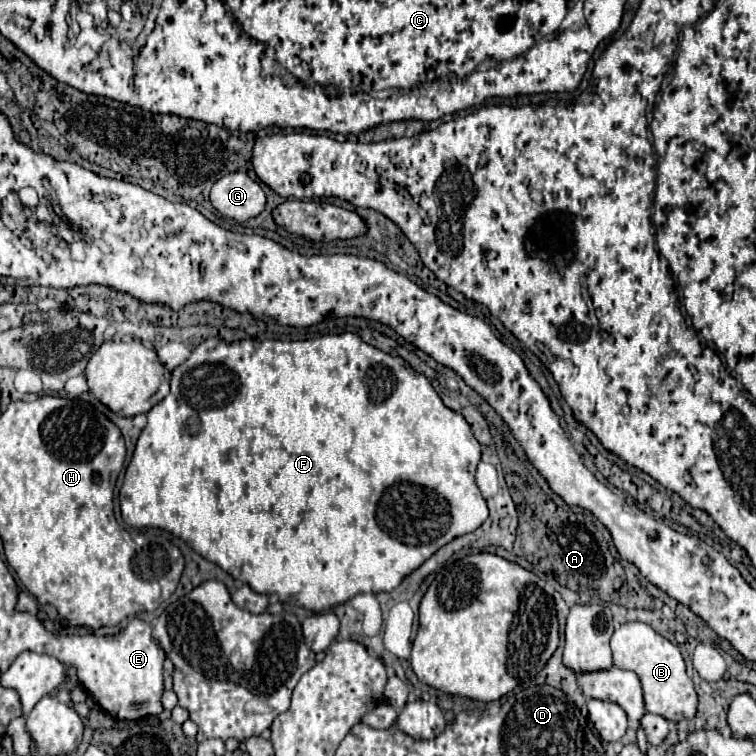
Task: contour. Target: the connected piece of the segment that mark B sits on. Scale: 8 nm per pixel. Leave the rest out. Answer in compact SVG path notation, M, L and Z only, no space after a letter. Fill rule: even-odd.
M632 621L616 627L610 639L614 665L620 669L630 669L638 675L644 691L644 705L648 713L666 717L668 721L682 721L696 711L696 691L692 679L686 675L684 659L680 649L658 635L650 625L642 621Z

